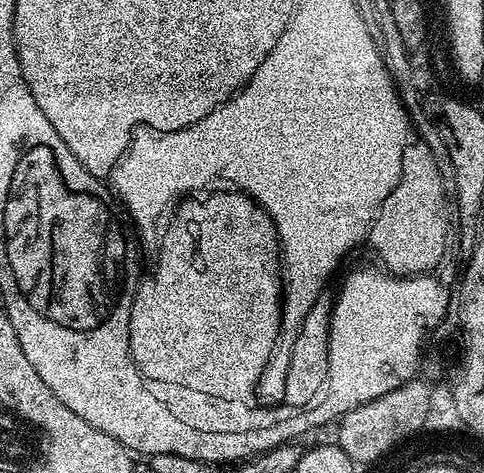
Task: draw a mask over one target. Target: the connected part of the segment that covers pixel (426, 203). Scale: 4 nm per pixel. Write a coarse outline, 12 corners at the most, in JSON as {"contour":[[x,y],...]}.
{"contour":[[427,144],[403,149],[399,185],[367,243],[398,277],[436,272],[451,199]]}

